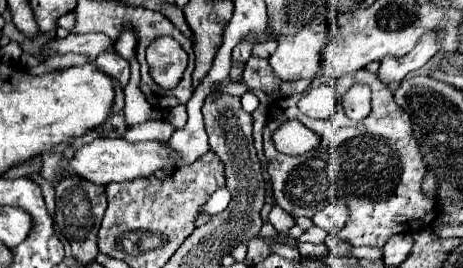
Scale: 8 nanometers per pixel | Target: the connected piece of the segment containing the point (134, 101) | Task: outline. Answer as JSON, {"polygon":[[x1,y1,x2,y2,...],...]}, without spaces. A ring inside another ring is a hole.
{"polygon":[[136,55,129,62,130,64,130,80,125,86,125,120,129,126,139,124,147,118,153,116,151,104,147,102,145,94,139,89,140,83,140,65,136,59]]}

